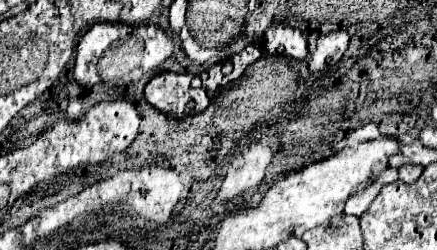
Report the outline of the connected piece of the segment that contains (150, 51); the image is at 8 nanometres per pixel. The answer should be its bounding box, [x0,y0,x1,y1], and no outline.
[142,24,172,72]

